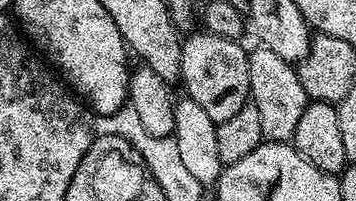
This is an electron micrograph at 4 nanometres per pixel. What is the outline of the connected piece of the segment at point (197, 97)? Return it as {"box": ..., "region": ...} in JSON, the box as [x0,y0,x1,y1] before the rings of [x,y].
{"box":[180,30,250,125],"region":[[[197,30],[182,41],[180,54],[180,84],[186,87],[185,95],[194,99],[219,125],[228,122],[250,100],[248,82],[248,52],[239,41],[220,38],[205,30]]]}

